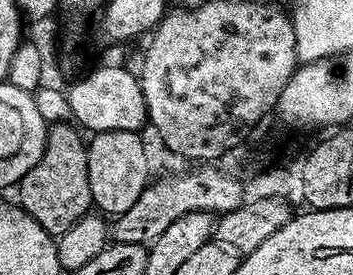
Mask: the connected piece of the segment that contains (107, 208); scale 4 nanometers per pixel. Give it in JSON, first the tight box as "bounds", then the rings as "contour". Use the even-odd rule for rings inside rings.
{"bounds":[87,130,150,215],"contour":[[[115,130],[95,133],[89,139],[87,174],[90,176],[91,198],[93,207],[103,215],[126,212],[150,184],[150,160],[140,137],[137,131]]]}

